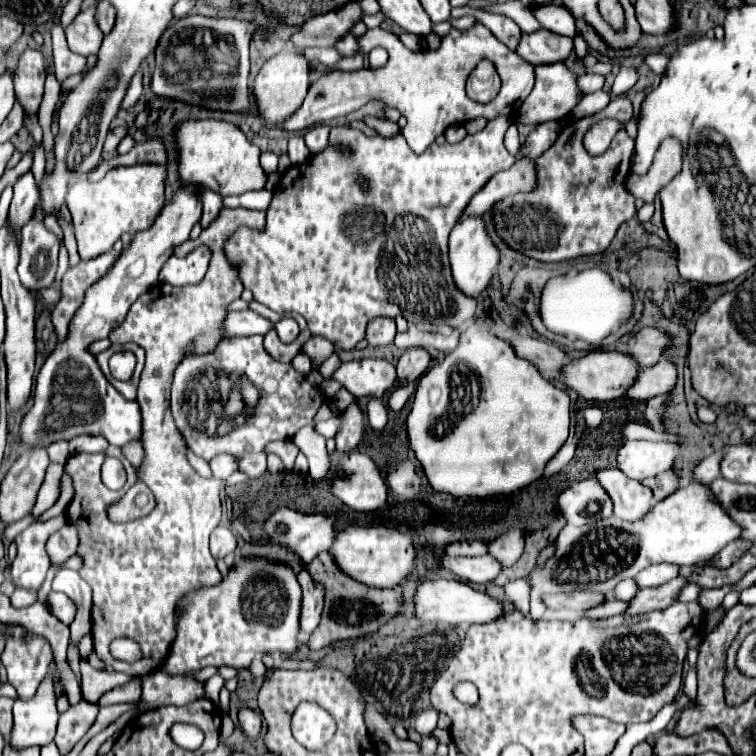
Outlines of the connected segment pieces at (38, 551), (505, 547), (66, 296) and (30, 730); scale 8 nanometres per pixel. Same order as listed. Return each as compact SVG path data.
M64 516L52 518L52 526L42 524L30 524L24 532L16 536L18 544L18 556L12 562L12 582L14 586L26 588L26 590L40 590L46 572L50 568L50 558L46 554L46 538L62 528L66 524Z
M512 528L506 534L502 534L498 540L490 542L490 554L498 558L504 566L514 566L524 552L524 538L526 534L522 530Z
M106 252L100 258L80 262L78 266L70 268L64 274L62 286L60 286L62 298L60 298L58 306L52 310L52 324L54 324L54 330L60 340L64 340L68 336L70 320L76 314L76 310L82 306L86 290L110 272L116 258L118 256L114 252Z
M48 670L30 700L14 702L14 730L8 742L18 750L28 746L46 746L54 740L56 726L56 674Z

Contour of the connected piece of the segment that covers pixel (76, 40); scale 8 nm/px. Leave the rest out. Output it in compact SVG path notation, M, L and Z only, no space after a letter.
M96 6L82 10L68 26L66 26L66 40L68 48L82 56L92 56L100 48L102 32L96 26Z

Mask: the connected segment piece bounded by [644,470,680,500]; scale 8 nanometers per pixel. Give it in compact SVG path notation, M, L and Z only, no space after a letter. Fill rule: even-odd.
M668 470L668 472L664 472L664 474L656 476L656 478L644 480L644 484L654 490L654 498L656 500L664 500L666 496L670 496L678 488L678 482L680 482L680 478L672 470Z

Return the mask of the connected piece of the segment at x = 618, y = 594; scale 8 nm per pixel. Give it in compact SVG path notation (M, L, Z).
M626 578L626 580L622 580L618 586L616 586L616 590L612 590L612 598L616 598L616 600L630 600L630 598L634 598L634 594L638 592L638 584L636 584L636 580L632 580L632 578Z

